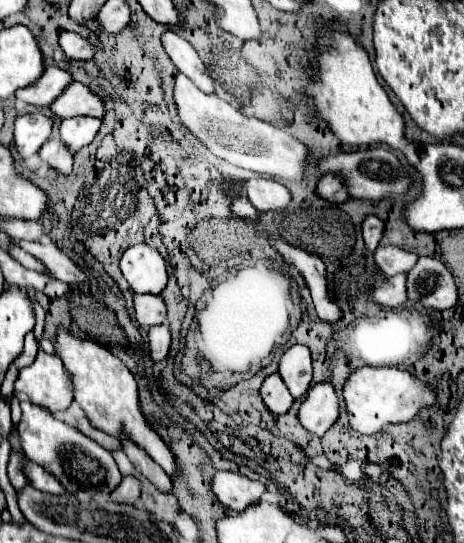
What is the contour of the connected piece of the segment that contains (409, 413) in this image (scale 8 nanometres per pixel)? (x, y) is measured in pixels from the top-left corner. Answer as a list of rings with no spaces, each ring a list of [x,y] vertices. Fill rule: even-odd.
[[[362,367],[348,377],[344,391],[350,425],[362,433],[372,435],[390,423],[406,423],[418,417],[420,411],[430,409],[436,403],[436,389],[426,385],[420,377],[398,367]]]

